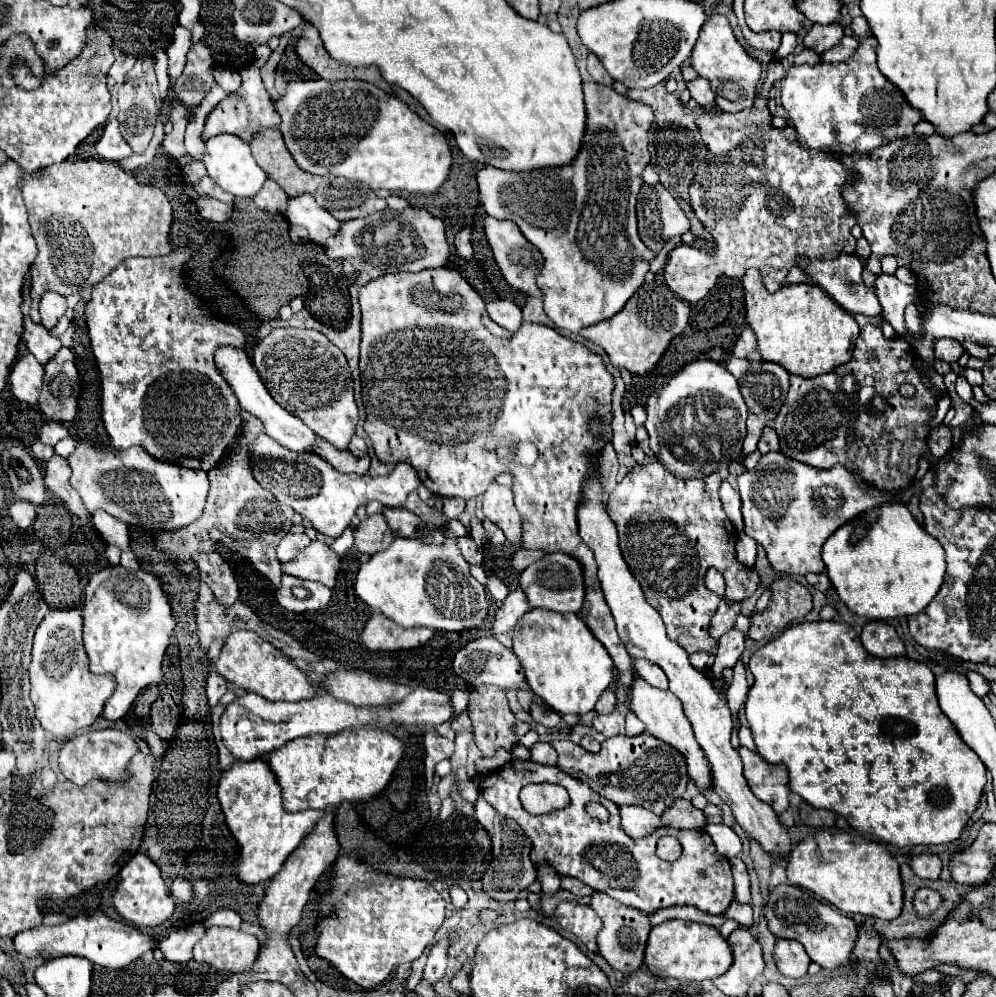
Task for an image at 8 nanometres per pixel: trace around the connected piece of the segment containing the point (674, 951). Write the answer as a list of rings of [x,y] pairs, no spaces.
[[[673,919],[655,925],[649,933],[649,941],[645,949],[645,967],[653,977],[685,979],[685,981],[715,979],[723,975],[731,967],[731,963],[733,963],[733,955],[725,937],[709,925]]]

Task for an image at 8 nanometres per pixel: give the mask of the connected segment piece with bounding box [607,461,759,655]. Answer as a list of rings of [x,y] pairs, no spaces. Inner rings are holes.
[[[649,461],[647,465],[635,465],[633,469],[629,469],[623,481],[617,483],[617,487],[613,489],[607,501],[607,511],[617,525],[619,547],[623,551],[623,557],[631,573],[641,583],[641,589],[649,605],[653,605],[659,611],[667,627],[667,637],[677,641],[689,655],[697,651],[715,655],[715,649],[717,649],[717,641],[711,639],[709,635],[709,621],[715,615],[715,609],[721,597],[705,587],[705,573],[711,567],[715,567],[725,577],[725,585],[727,585],[725,593],[727,595],[731,593],[729,597],[739,597],[735,593],[745,593],[745,599],[747,599],[749,595],[755,593],[759,585],[759,577],[755,569],[743,567],[735,557],[737,531],[733,523],[727,519],[717,493],[723,479],[725,479],[725,473],[711,473],[705,479],[685,481],[669,473],[659,461]]]

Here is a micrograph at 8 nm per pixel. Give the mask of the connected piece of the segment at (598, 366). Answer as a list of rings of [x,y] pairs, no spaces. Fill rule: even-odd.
[[[429,269],[429,271],[419,271],[419,273],[387,273],[375,281],[369,281],[367,285],[363,285],[359,289],[359,305],[361,305],[361,329],[363,329],[363,337],[361,337],[361,359],[359,359],[359,369],[361,369],[361,385],[363,385],[363,403],[365,403],[365,413],[367,413],[367,421],[365,421],[365,433],[369,435],[373,449],[379,457],[379,461],[383,463],[399,463],[405,461],[409,463],[421,483],[435,495],[439,497],[461,497],[461,499],[475,499],[477,495],[481,495],[485,491],[485,487],[489,485],[491,479],[495,479],[497,475],[509,471],[515,477],[513,483],[513,493],[515,493],[515,505],[517,511],[523,519],[523,547],[527,549],[545,549],[547,553],[553,551],[561,551],[561,553],[569,553],[573,557],[577,557],[583,563],[585,569],[585,585],[587,585],[587,597],[585,597],[585,605],[581,609],[581,617],[583,621],[587,621],[591,633],[605,645],[605,649],[609,651],[611,659],[615,661],[615,667],[619,671],[619,679],[617,683],[623,685],[623,689],[627,691],[631,681],[633,681],[633,661],[625,649],[625,645],[621,643],[617,629],[615,629],[615,621],[611,617],[611,611],[603,599],[603,591],[597,579],[597,565],[595,565],[595,557],[593,551],[581,541],[581,537],[577,535],[577,503],[579,503],[579,493],[581,493],[581,483],[583,479],[589,475],[589,453],[595,453],[597,449],[601,449],[601,441],[593,441],[593,437],[589,435],[589,417],[591,413],[599,411],[605,419],[611,421],[611,391],[613,391],[613,377],[611,373],[607,373],[603,361],[599,355],[595,355],[593,351],[589,351],[585,345],[575,343],[563,335],[559,335],[555,329],[545,327],[545,325],[537,325],[537,323],[523,323],[521,329],[517,333],[509,333],[507,329],[499,327],[495,321],[491,321],[487,317],[485,311],[485,303],[481,299],[481,295],[461,277],[459,271],[455,269]],[[521,441],[531,441],[537,451],[539,457],[533,465],[521,465],[513,457],[513,447]]]

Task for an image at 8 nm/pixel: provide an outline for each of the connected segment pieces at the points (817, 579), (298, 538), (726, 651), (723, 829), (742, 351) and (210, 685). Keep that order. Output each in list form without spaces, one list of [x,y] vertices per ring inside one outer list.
[[[823,571],[823,573],[819,573],[819,575],[807,575],[805,577],[807,579],[807,583],[811,585],[811,587],[815,587],[815,589],[819,589],[819,591],[827,591],[829,589],[829,585],[831,585],[831,581],[829,581],[829,577],[827,577],[827,573]]]
[[[287,533],[281,543],[277,545],[277,559],[281,563],[287,563],[291,559],[295,559],[307,545],[311,543],[311,539],[307,535],[293,535],[293,533]]]
[[[731,629],[729,633],[725,633],[719,639],[719,651],[715,655],[715,663],[713,663],[711,671],[715,675],[721,675],[721,671],[725,667],[733,667],[737,663],[737,659],[741,657],[743,649],[745,649],[745,637],[743,637],[741,631]]]
[[[707,825],[705,831],[711,835],[713,843],[717,845],[717,849],[719,849],[719,853],[723,857],[731,859],[731,857],[741,855],[743,843],[741,843],[739,835],[731,827],[727,827],[727,825]]]
[[[747,327],[747,329],[743,329],[743,333],[741,333],[739,339],[737,339],[737,343],[735,343],[735,347],[733,347],[733,355],[735,355],[735,357],[749,357],[755,349],[757,349],[757,337],[755,337],[755,333]]]
[[[211,673],[209,679],[207,679],[207,697],[209,697],[209,705],[217,705],[219,703],[219,697],[227,693],[227,681],[217,675],[217,673]]]

